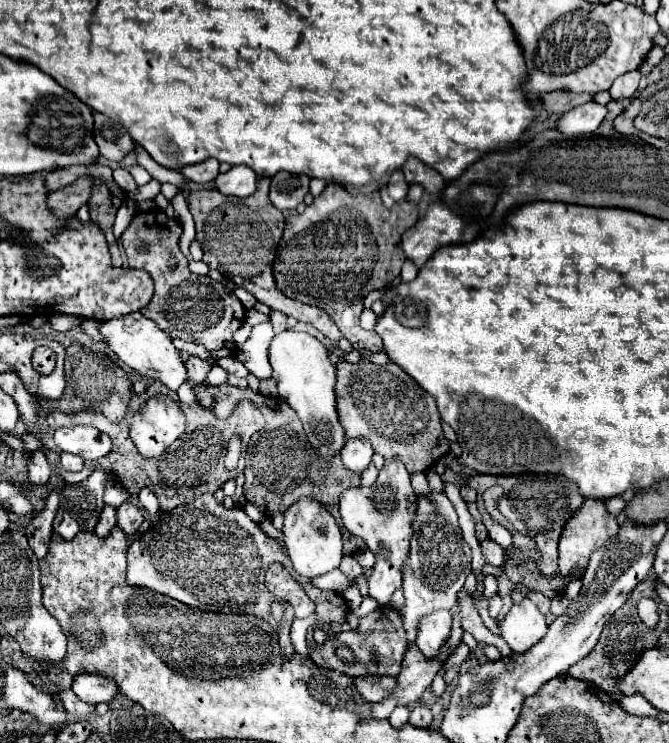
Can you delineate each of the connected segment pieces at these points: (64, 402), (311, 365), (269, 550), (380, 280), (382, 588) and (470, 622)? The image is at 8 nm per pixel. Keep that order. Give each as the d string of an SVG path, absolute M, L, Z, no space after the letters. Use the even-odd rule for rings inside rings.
M74 343L66 349L64 371L66 371L66 391L64 391L62 399L56 399L56 401L38 399L42 403L44 413L48 413L52 409L60 409L64 413L96 411L96 413L102 413L112 423L118 423L120 419L126 417L132 383L130 383L126 369L120 367L116 361L112 361L108 355L90 351L90 349ZM92 353L96 353L96 355L92 355Z
M284 329L282 333L274 335L268 349L268 361L272 365L272 377L278 381L278 395L298 413L304 431L310 443L318 449L318 453L324 459L330 459L330 455L342 449L346 437L334 411L336 373L334 365L328 359L326 347L308 333Z
M214 493L200 495L192 503L178 505L170 513L160 513L152 519L150 529L144 531L142 537L136 537L128 547L126 583L164 593L204 611L260 615L278 632L280 651L288 658L295 653L289 635L294 612L284 612L281 623L275 622L270 614L270 605L276 597L264 587L264 573L272 563L282 563L282 567L302 585L306 595L316 603L315 612L322 623L342 623L346 619L348 605L342 595L312 587L308 579L302 579L302 575L294 571L288 554L280 549L276 539L268 537L240 507L226 509L216 501Z
M328 183L326 189L314 197L314 201L304 209L300 215L290 215L286 219L286 229L284 235L278 243L278 255L274 261L274 279L276 285L292 299L298 299L306 305L314 305L324 309L342 335L352 343L364 343L366 349L370 351L380 351L382 349L382 339L378 337L376 331L364 331L360 327L360 313L364 309L362 299L366 297L368 291L384 289L388 283L396 279L396 273L400 275L400 267L404 263L404 255L398 253L398 243L400 243L400 205L402 205L402 233L410 229L418 221L418 207L410 205L406 199L402 199L394 209L384 209L378 191L370 195L350 195L336 183Z
M388 459L384 467L378 473L378 479L372 487L354 487L346 489L340 497L340 517L344 521L344 527L350 531L350 535L364 541L364 545L374 553L376 563L368 577L368 593L372 599L376 599L380 605L390 603L390 595L400 587L402 573L400 567L406 561L406 539L410 539L410 519L414 519L414 489L410 485L410 473L398 459Z
M466 589L458 591L458 603L456 603L456 607L458 607L458 617L460 617L460 627L462 627L464 631L472 633L472 635L476 637L476 641L498 647L498 651L500 651L502 655L510 655L510 653L512 653L510 647L504 643L502 637L496 637L490 629L484 627L484 623L482 623L478 611L476 611L472 599L468 597Z

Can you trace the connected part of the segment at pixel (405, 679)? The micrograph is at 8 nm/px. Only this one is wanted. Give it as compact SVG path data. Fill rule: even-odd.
M448 641L440 647L438 655L434 655L434 657L426 657L414 643L410 643L404 653L404 659L402 659L402 671L396 677L398 685L388 699L372 705L374 717L386 719L386 717L390 717L390 713L396 705L410 705L410 703L418 701L422 697L422 693L430 687L434 675L446 661L448 653L450 653Z

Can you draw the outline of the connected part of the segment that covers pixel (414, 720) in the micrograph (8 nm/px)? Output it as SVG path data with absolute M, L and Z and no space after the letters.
M416 705L410 711L410 719L408 721L412 725L416 725L416 727L428 727L432 723L432 711L428 711L428 707L424 707L424 705Z

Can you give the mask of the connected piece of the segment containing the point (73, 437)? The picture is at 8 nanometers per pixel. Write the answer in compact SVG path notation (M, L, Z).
M84 425L56 429L54 441L62 451L80 455L82 459L88 461L98 461L100 457L108 455L112 449L112 441L108 435L100 433L94 427L84 427Z

